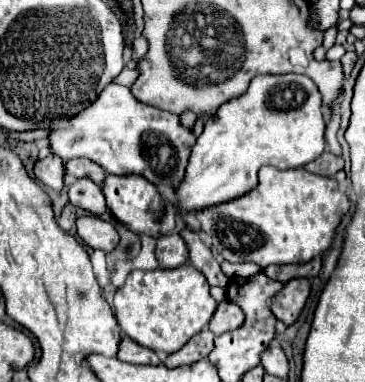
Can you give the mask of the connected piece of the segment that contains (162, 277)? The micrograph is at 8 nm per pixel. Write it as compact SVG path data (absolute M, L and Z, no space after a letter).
M185 263L183 267L175 269L159 267L155 271L131 271L123 287L115 291L113 307L121 329L133 341L153 351L175 353L195 333L199 333L205 323L209 323L217 303L209 293L209 285L203 273Z

